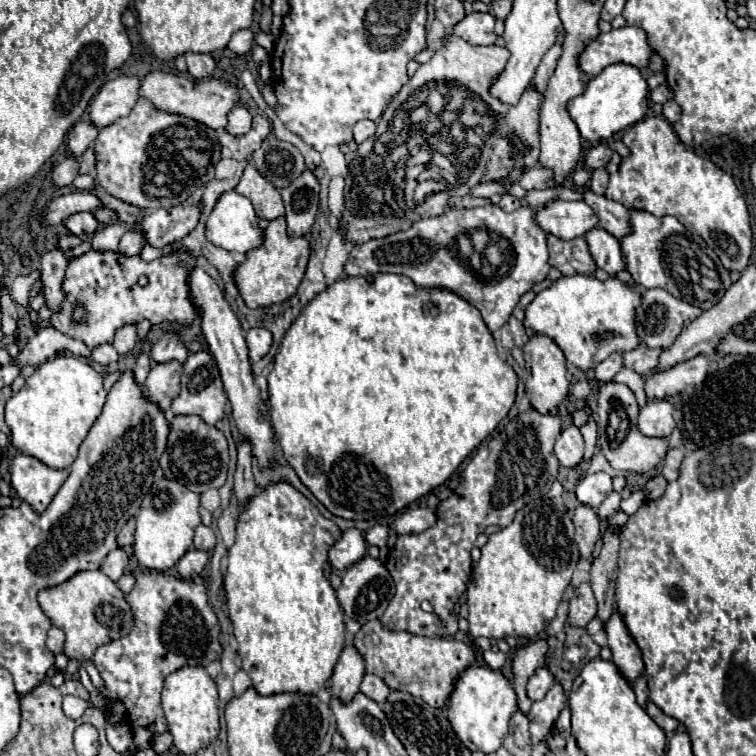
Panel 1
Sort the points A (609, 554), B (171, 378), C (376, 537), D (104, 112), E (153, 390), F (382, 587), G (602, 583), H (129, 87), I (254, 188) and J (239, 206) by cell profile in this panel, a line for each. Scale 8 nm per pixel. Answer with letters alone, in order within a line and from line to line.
A G
B E
C
D H
F
I
J

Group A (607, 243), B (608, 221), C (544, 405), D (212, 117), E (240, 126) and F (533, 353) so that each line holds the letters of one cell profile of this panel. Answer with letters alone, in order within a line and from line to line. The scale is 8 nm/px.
A
B
C F
D
E

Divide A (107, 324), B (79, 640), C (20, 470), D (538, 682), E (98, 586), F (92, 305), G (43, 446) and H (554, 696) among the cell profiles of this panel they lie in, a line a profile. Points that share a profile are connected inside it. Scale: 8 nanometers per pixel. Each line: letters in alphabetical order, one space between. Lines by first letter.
A F
B E
C
D
G
H

